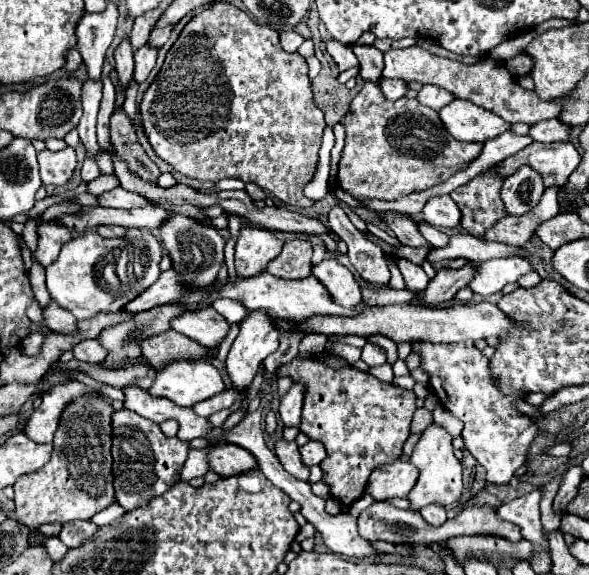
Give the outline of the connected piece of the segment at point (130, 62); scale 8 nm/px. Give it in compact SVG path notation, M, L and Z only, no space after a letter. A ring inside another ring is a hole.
M124 39L116 51L114 51L114 59L116 59L116 75L118 75L118 89L116 89L116 103L114 103L114 109L120 109L124 99L126 99L126 89L128 89L128 83L132 81L132 73L134 73L134 53L132 53L132 47L130 47L130 41Z

